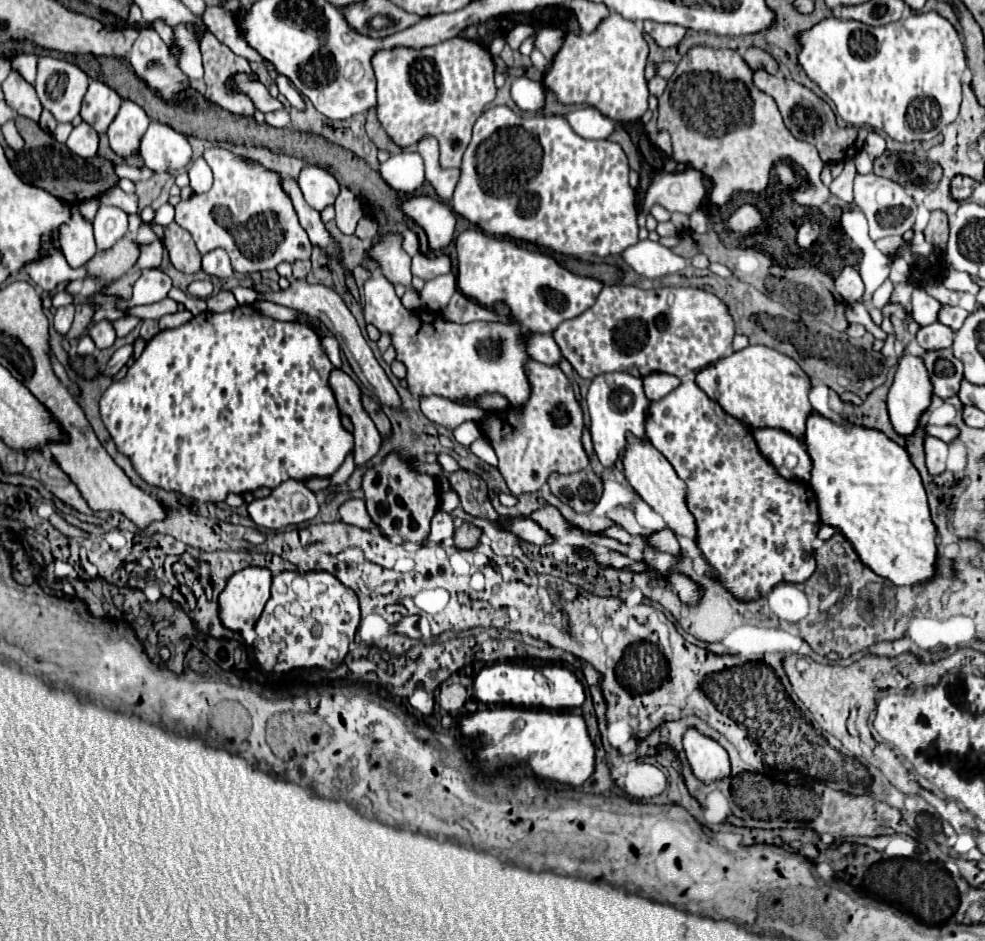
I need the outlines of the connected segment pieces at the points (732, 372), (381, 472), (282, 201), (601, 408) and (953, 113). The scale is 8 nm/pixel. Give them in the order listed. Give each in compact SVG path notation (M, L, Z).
M748 346L722 358L714 366L700 370L696 384L742 424L750 428L778 428L798 440L804 438L804 422L814 412L808 402L808 374L792 358L768 346Z
M390 454L382 464L370 468L364 474L362 490L366 496L366 508L372 520L388 536L400 536L402 542L424 542L430 530L430 520L440 506L440 492L434 476L418 474L406 458Z
M208 148L204 152L204 160L214 172L214 186L206 194L194 194L190 200L180 202L176 206L176 222L188 230L202 254L222 248L228 252L232 260L232 268L236 272L262 272L272 270L280 262L296 262L296 260L308 260L312 254L312 244L308 240L308 234L298 222L296 210L290 202L290 198L280 188L280 178L276 172L266 170L260 164L246 164L240 156L232 154L224 148Z
M628 372L600 374L592 380L586 402L590 412L590 432L596 456L604 468L612 468L620 452L626 448L626 434L644 438L644 420L648 416L650 400L644 394L642 378L636 378Z
M914 12L908 18L900 18L886 26L868 26L856 20L826 18L812 30L798 36L802 50L798 52L800 66L814 80L824 94L838 106L838 114L854 126L870 126L884 130L898 142L932 140L944 126L956 120L960 110L960 80L966 68L966 56L962 40L954 26L938 12Z

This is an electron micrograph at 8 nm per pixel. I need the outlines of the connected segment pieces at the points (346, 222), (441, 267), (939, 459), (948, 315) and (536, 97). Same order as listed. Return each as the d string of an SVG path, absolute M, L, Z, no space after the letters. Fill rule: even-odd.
M342 188L334 208L336 208L336 226L338 228L356 228L358 220L362 218L362 212L360 212L358 198L348 188Z
M416 254L412 258L412 274L420 276L422 280L432 280L440 274L448 274L450 272L450 258L446 254L428 258L424 254Z
M928 436L926 442L924 442L924 448L926 448L926 466L928 466L928 472L932 476L942 474L946 470L948 446L942 440L938 440L934 436Z
M942 306L942 310L940 310L940 322L946 324L948 328L952 328L952 332L956 332L964 324L966 316L968 316L968 312L958 306Z
M526 76L512 80L510 96L522 112L538 112L546 106L546 88L542 82L530 80Z

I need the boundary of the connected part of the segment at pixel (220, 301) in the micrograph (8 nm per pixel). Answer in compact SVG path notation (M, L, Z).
M220 290L218 294L212 294L208 298L208 310L210 312L228 312L236 306L238 306L238 302L236 302L234 294L228 292L228 290Z

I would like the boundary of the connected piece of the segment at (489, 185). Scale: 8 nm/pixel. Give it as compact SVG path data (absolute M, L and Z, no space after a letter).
M492 106L492 108L484 110L474 124L472 142L464 154L464 160L462 160L462 176L460 176L460 182L454 190L452 210L456 214L460 214L462 218L470 220L472 224L476 224L478 228L482 228L482 232L492 234L492 236L510 236L514 240L532 242L540 248L548 248L552 252L558 252L564 256L574 256L574 258L580 258L584 254L596 254L596 256L604 258L604 256L612 256L612 254L622 254L628 246L638 242L638 224L636 224L638 212L636 212L636 202L634 202L634 190L628 184L628 172L630 172L628 158L626 158L624 150L620 148L620 144L616 144L616 142L586 140L586 138L578 136L570 128L568 120L562 116L520 116L508 106Z

